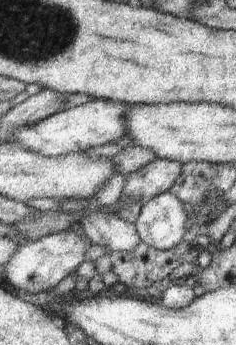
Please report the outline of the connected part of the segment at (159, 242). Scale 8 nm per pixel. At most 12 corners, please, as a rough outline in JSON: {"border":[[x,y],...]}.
{"border":[[167,191],[144,202],[133,222],[157,250],[182,242],[189,218]]}

